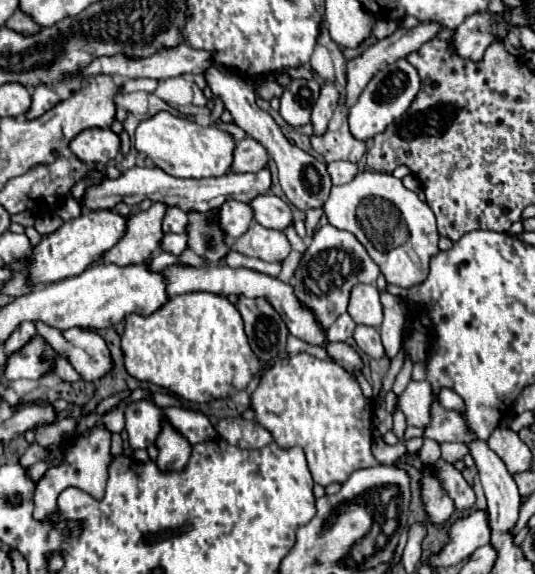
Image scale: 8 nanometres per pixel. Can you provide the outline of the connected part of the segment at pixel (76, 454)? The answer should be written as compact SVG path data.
M96 425L92 429L88 429L86 435L80 435L76 439L72 439L64 451L62 451L62 459L58 465L50 467L38 481L36 481L36 489L34 489L34 517L36 521L48 521L50 515L58 513L58 495L68 489L68 487L78 487L84 493L96 497L100 501L100 497L104 497L104 485L108 479L108 465L112 463L112 453L110 453L110 437L112 433L102 427Z

